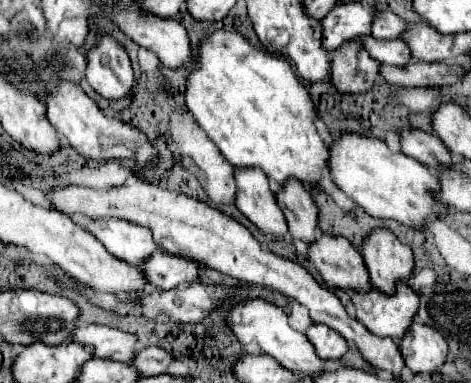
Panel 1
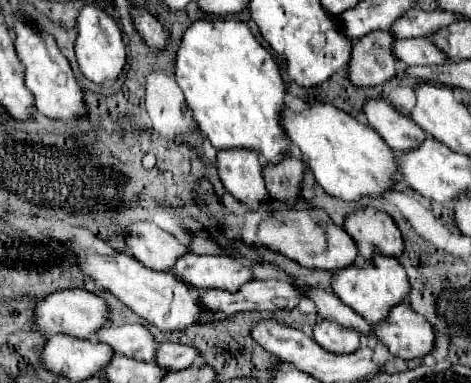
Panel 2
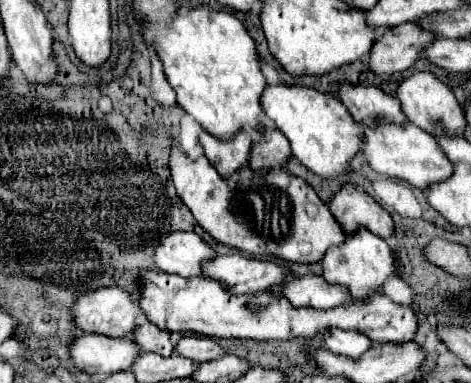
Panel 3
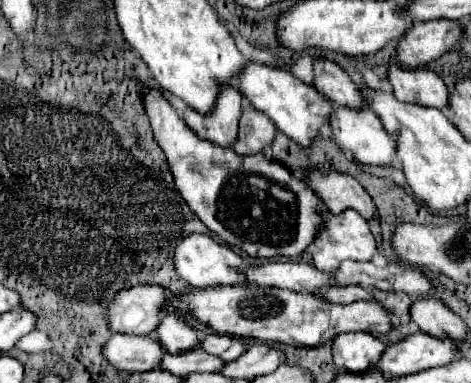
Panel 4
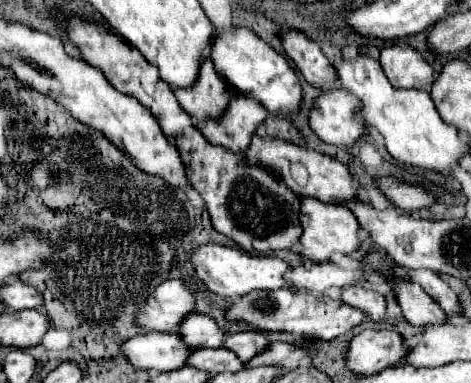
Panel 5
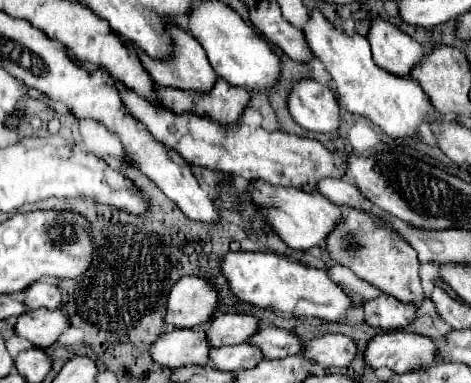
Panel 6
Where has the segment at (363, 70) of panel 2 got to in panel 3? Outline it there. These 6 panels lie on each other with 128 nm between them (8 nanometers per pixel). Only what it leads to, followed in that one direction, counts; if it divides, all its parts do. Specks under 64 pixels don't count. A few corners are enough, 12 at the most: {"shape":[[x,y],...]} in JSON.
{"shape":[[416,22],[386,30],[370,70],[408,70],[436,40]]}

